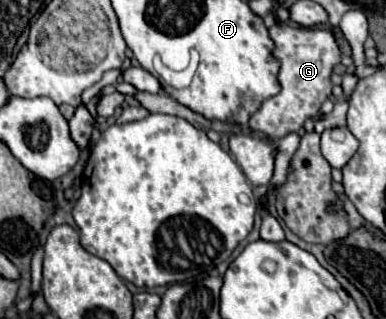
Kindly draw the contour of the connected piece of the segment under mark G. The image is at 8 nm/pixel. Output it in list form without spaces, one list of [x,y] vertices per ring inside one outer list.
[[[289,22],[273,24],[269,36],[275,44],[273,56],[279,60],[279,94],[261,102],[261,106],[249,116],[249,128],[265,138],[281,140],[291,132],[299,132],[307,118],[319,114],[323,102],[331,96],[331,72],[341,64],[341,50],[333,30],[327,28],[303,28]]]

